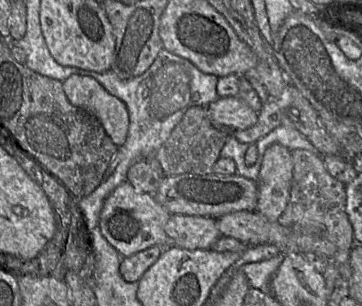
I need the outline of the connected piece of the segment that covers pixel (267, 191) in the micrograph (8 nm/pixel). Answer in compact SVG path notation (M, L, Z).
M273 144L264 153L259 176L256 212L270 222L278 222L289 202L293 179L292 153Z

